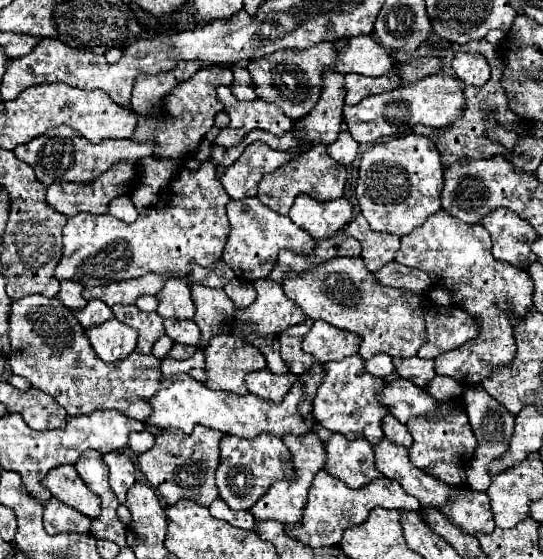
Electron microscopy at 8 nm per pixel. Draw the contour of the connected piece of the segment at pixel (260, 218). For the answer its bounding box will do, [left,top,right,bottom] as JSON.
[223,197,317,281]

